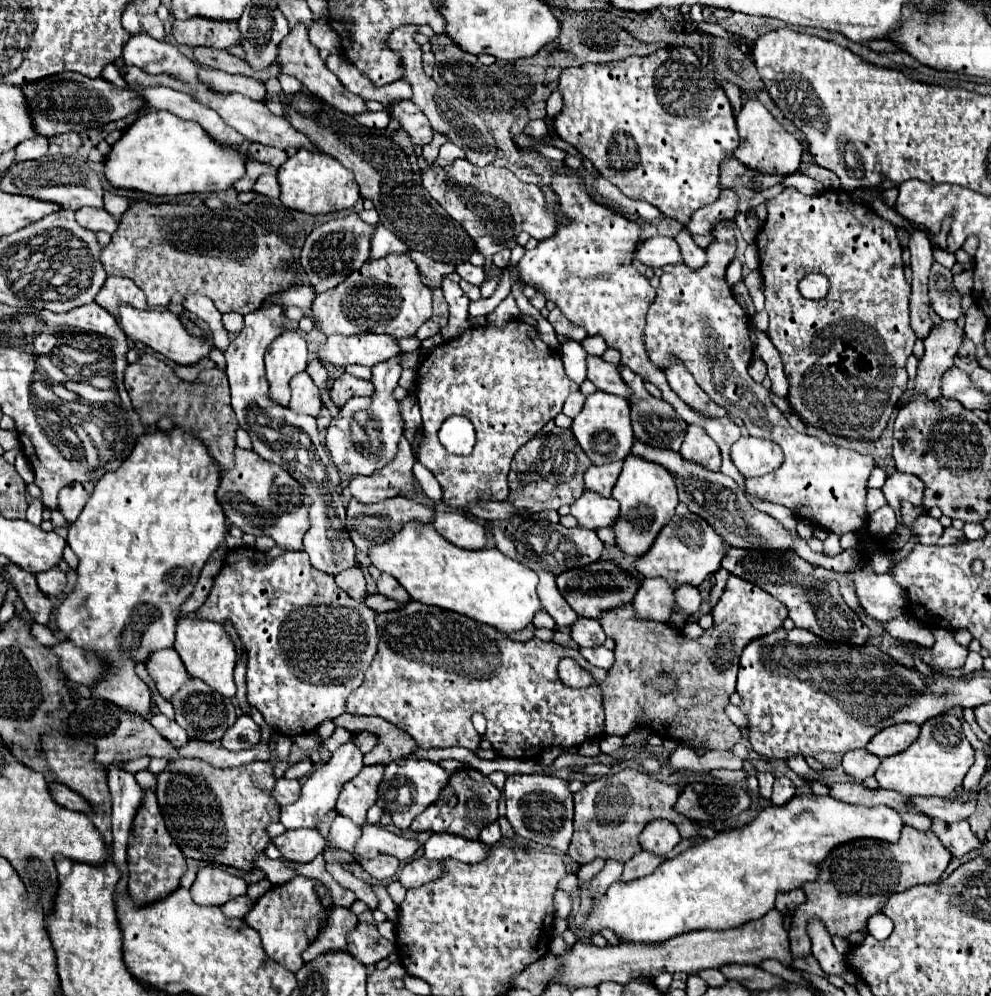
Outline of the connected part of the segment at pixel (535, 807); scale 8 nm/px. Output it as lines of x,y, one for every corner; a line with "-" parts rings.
511,774
507,776
503,792
507,820
517,836
541,846
551,846
559,852
567,852
573,836
573,794
569,792
565,780
543,774

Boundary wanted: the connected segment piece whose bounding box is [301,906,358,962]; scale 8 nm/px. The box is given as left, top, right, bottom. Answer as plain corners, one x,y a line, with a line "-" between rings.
333,906
329,910
329,916
318,939
301,954
303,962
311,962
315,956
329,952
329,950
345,950
347,948
347,934
349,934
349,930
355,928
357,923
357,916
351,914
347,908

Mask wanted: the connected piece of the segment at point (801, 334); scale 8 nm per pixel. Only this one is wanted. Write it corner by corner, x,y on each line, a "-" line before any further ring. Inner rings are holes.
785,188
781,194
777,194
775,198
767,200
767,220
763,224
763,228
757,234
757,248
759,248
759,256
761,256
761,266
759,266
759,274
763,278
763,294
765,294
765,310
769,314
769,338
773,342
773,346
777,348
781,360
783,360
783,372
789,380
789,404
793,406
795,414
813,428
819,428
827,434
833,436
843,436
843,438
853,438
853,440
879,440
883,430
887,428
887,422
893,414
893,408
897,406
897,400
901,398
901,394
907,388
907,358
913,354
913,344
915,344
915,332
909,326
909,294
911,288
903,276
903,260
901,260
901,246
895,234
895,226
883,218
879,218
869,206
863,204
853,204
849,200
847,192
841,190
825,190
823,194
817,196
805,196
801,194
797,188
-
811,272
819,272
825,274
831,280
831,290
825,298
821,300
807,300
799,294
797,284

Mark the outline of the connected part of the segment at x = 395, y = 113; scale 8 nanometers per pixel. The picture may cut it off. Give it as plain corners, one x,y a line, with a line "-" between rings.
411,100
395,102
387,108
387,112
393,120
399,120
399,128
409,134
411,144
415,148
417,146
423,148
423,146
431,144
431,138
433,138
431,124
427,122
427,116

